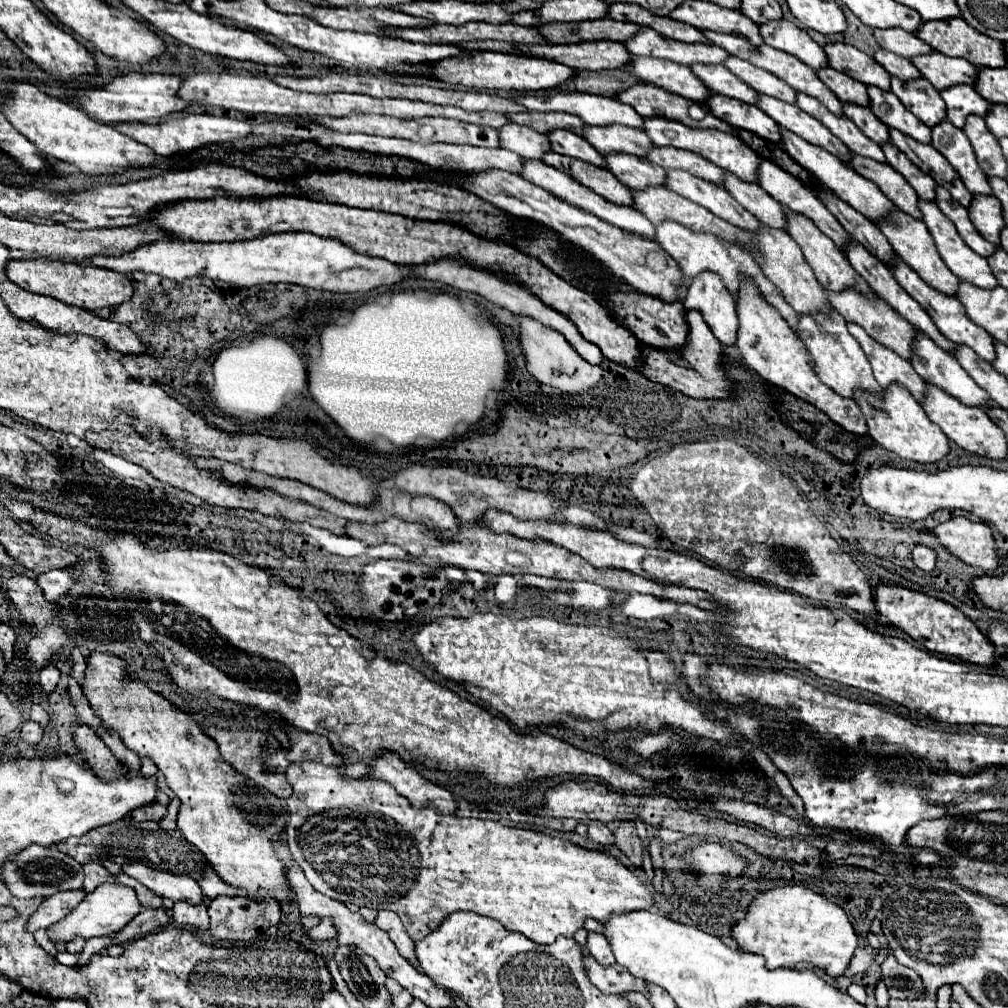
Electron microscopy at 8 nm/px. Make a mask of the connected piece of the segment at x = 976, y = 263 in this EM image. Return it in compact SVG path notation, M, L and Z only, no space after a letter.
M920 200L918 208L922 212L922 222L928 226L944 264L960 280L966 280L978 288L994 288L998 282L986 258L982 258L980 254L974 254L974 250L970 250L962 242L960 234L954 230L954 224L938 210L936 202Z

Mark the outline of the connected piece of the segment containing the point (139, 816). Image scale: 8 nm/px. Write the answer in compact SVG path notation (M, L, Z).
M152 802L150 806L140 806L138 810L130 812L130 816L134 820L138 820L138 822L140 820L154 820L154 822L158 822L164 814L166 814L166 806L160 804L160 802Z

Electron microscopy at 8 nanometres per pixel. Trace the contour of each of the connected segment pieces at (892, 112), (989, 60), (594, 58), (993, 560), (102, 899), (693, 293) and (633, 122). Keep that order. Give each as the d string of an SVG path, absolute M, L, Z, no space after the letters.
M868 86L868 96L872 112L886 126L900 130L918 142L930 142L930 128L924 122L920 122L912 112L908 112L892 92L878 90L878 86Z
M950 18L942 22L922 22L922 26L916 30L916 36L924 42L928 42L936 52L942 52L944 56L962 56L968 62L972 62L978 68L1002 68L1006 66L1004 46L998 40L992 40L990 36L984 36L976 32L972 26L968 26L962 18Z
M582 42L582 44L534 44L526 46L528 56L554 60L572 70L622 68L630 62L628 50L620 42Z
M954 516L948 522L938 524L934 534L940 538L940 544L944 544L962 562L982 570L998 568L996 542L986 522L972 522L964 516Z
M100 884L94 892L86 894L86 898L60 922L56 922L54 926L50 926L48 936L52 942L70 942L74 936L82 936L92 938L92 936L106 936L106 934L114 934L120 932L138 912L142 910L142 904L136 896L136 890L124 884Z
M702 272L696 278L692 278L688 286L688 296L684 300L684 308L698 310L722 344L736 342L736 302L718 274Z
M558 92L554 96L518 96L518 104L526 106L526 110L538 112L568 112L582 118L590 126L608 126L608 124L624 124L632 128L642 128L642 116L636 114L628 104L620 100L584 94L584 92Z

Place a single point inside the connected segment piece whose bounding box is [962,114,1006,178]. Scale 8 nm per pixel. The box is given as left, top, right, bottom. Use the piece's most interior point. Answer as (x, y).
(989, 155)

